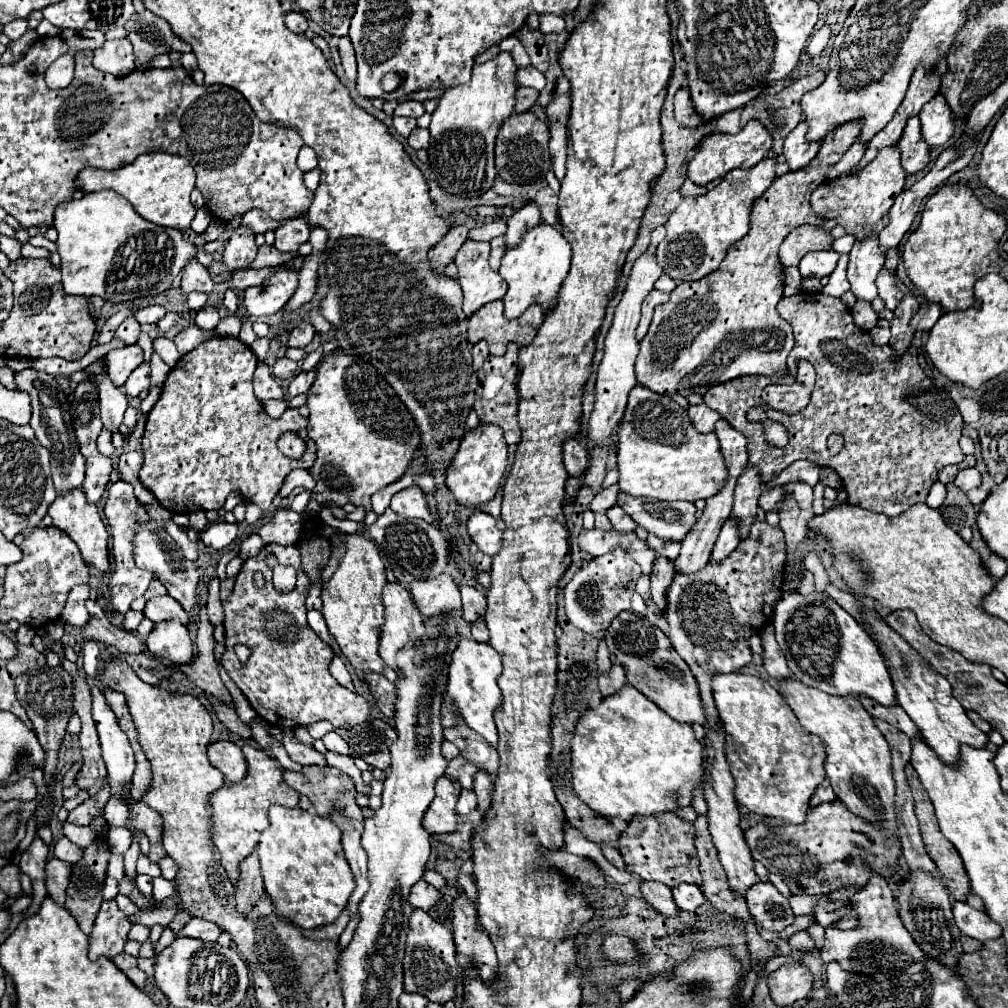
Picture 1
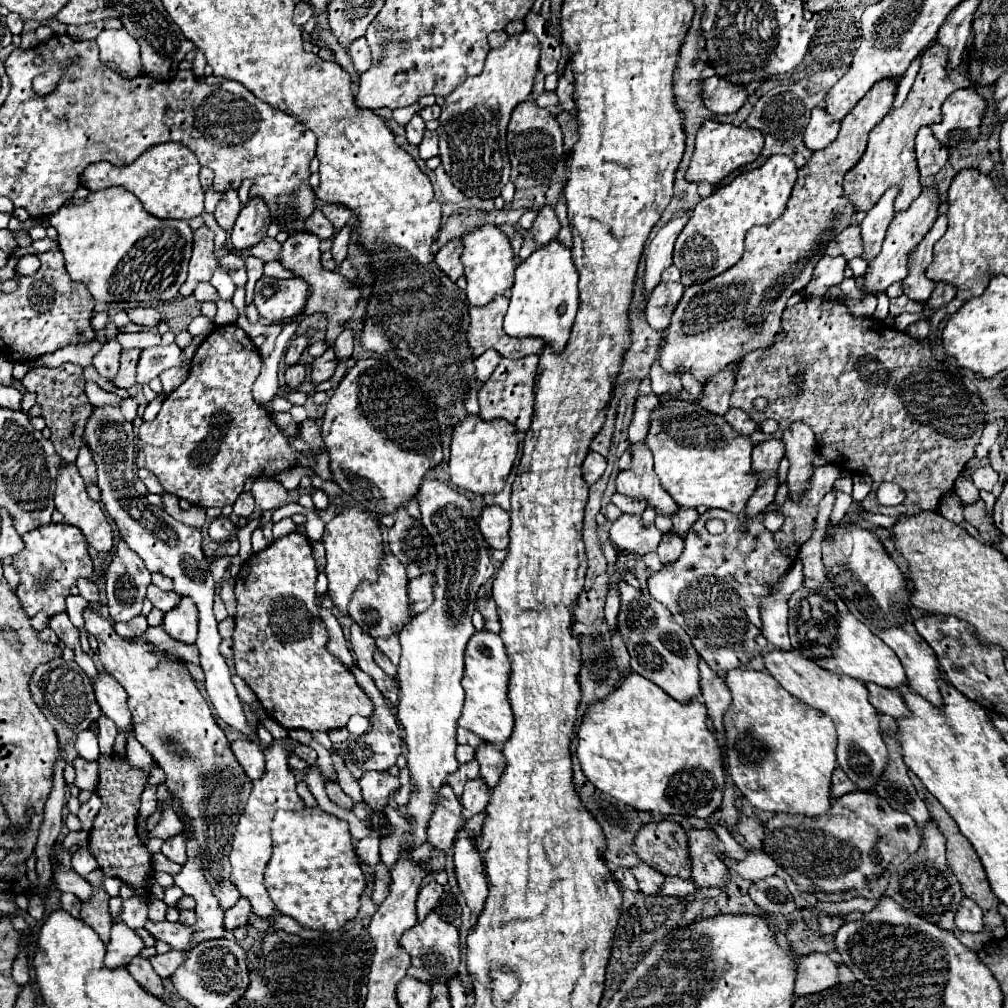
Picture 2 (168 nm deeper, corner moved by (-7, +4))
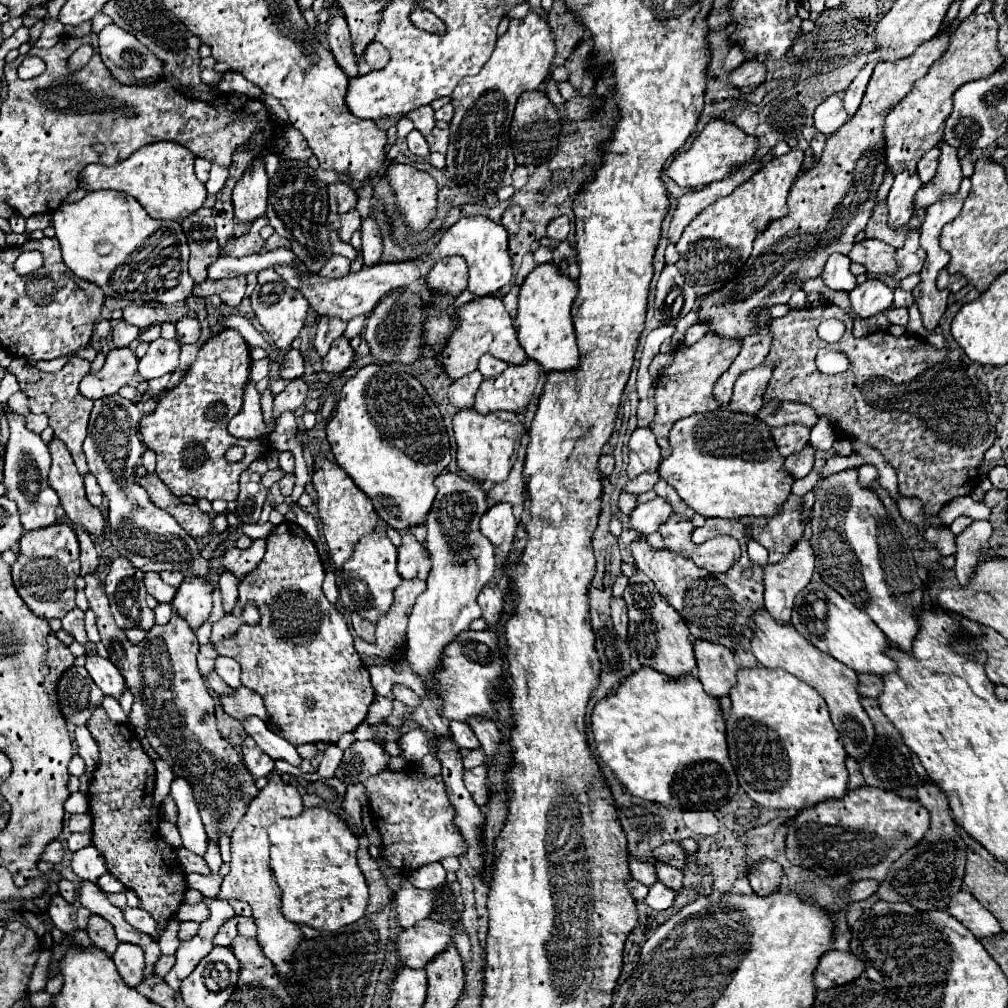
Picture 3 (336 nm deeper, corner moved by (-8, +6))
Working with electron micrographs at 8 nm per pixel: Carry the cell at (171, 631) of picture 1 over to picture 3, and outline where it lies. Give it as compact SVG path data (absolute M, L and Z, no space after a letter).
M188 580L180 584L172 600L172 608L184 616L184 620L196 630L202 622L208 620L212 610L212 592L214 586L210 580Z

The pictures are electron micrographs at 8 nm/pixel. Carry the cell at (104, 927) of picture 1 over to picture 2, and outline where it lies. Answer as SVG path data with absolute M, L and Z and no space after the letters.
M115 896L109 900L113 926L111 926L111 940L107 944L107 954L105 954L107 968L127 966L131 958L137 956L143 948L143 940L137 936L137 932L121 920L121 908L123 908L121 896Z

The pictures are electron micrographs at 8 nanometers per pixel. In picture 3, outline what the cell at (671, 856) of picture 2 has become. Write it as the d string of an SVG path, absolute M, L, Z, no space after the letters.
M656 862L654 866L656 866L656 872L658 872L658 880L666 888L672 888L674 892L678 892L682 888L682 870L676 870L670 864L662 864L662 862Z

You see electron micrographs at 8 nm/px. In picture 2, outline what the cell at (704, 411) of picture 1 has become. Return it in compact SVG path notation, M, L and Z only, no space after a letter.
M737 364L727 366L719 374L715 374L715 378L711 378L711 382L705 384L699 406L709 410L711 414L725 416L725 412L729 410L729 396L731 396L731 386L735 382L735 370Z

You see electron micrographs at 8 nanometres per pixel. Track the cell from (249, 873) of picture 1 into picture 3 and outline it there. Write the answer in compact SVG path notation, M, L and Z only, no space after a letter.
M230 918L220 926L220 932L214 936L214 946L230 946L230 942L234 940L236 934L238 934L236 932L236 918Z

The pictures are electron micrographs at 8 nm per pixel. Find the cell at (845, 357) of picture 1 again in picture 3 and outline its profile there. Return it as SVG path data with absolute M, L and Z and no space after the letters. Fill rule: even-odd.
M822 304L818 308L800 308L790 310L786 316L772 320L770 324L774 342L766 364L776 364L772 380L766 388L764 402L768 400L798 400L810 404L818 416L826 416L840 434L846 438L862 440L880 450L886 460L898 472L898 488L902 496L916 496L922 500L926 514L938 514L942 506L952 502L954 498L968 496L978 484L978 468L984 460L984 452L992 448L996 442L996 424L998 416L992 412L986 384L976 376L976 368L972 360L966 356L952 360L948 348L934 348L922 338L914 338L912 334L892 336L888 332L874 332L862 338L854 338L852 334L852 318L834 304ZM838 318L844 322L846 332L836 344L824 342L816 328L822 320ZM820 348L836 348L842 350L850 358L850 368L842 374L828 376L818 372L816 368L816 352Z

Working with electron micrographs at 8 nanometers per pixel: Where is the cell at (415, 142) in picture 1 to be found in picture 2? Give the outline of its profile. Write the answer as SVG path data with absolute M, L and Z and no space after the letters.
M425 130L423 140L421 140L421 144L419 144L419 156L421 156L423 160L427 160L427 158L437 156L437 154L439 154L439 148L437 148L437 132Z

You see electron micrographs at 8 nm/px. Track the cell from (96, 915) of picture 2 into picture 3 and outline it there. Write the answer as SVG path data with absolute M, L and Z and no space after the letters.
M90 916L86 932L96 948L102 948L108 956L112 956L112 952L116 952L116 944L118 944L116 934L112 932L112 924L108 924L104 918Z

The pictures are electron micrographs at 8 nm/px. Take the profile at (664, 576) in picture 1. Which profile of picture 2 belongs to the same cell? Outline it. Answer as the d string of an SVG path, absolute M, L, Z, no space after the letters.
M673 532L663 534L663 538L659 542L659 548L657 548L657 554L659 554L661 562L667 566L667 564L675 562L681 556L681 552L683 552L683 540Z

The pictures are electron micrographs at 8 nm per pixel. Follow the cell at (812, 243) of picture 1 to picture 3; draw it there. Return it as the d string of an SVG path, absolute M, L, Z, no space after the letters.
M864 240L862 244L854 244L850 252L852 262L860 262L872 274L896 272L896 248L882 240Z

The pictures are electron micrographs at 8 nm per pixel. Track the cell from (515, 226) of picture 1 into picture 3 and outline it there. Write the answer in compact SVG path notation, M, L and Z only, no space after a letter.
M558 216L548 224L548 238L550 240L562 242L562 240L566 240L568 232L570 232L570 220L566 216Z

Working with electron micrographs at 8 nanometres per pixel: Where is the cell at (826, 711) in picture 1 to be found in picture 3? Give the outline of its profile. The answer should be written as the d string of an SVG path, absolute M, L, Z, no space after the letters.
M764 608L756 612L752 620L754 620L752 654L756 656L756 660L766 668L784 668L802 682L810 684L826 700L832 714L832 722L842 736L848 756L862 760L874 744L874 726L860 704L860 696L856 690L858 674L848 666L840 664L838 660L832 660L832 656L828 656L826 652L816 650L814 644L804 640L804 636L800 636L790 624L780 624L778 620L772 620L772 616L768 616Z

